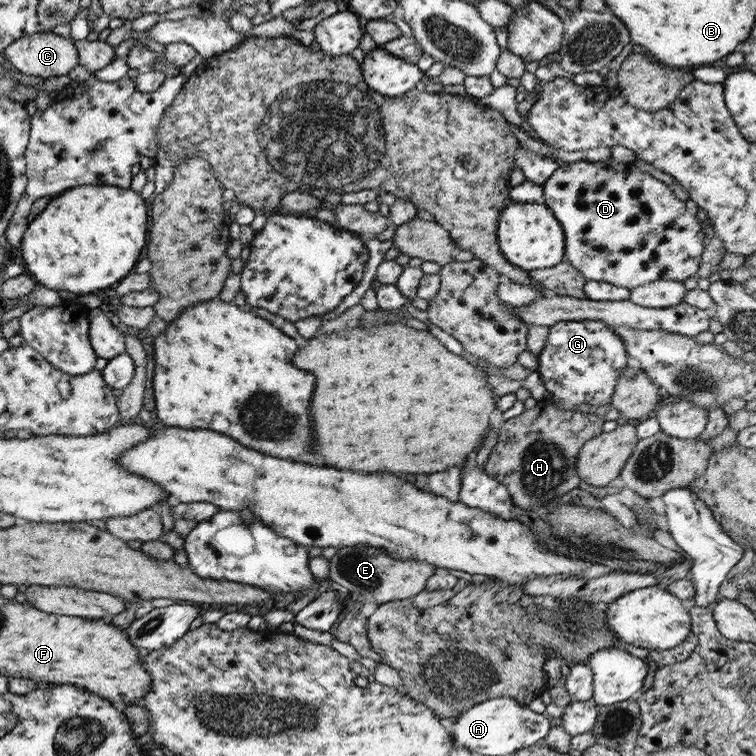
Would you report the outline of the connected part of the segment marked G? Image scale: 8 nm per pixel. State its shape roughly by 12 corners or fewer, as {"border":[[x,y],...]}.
{"border":[[604,322],[552,324],[536,357],[549,404],[609,405],[628,359]]}

